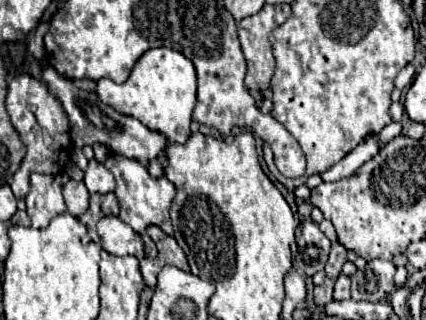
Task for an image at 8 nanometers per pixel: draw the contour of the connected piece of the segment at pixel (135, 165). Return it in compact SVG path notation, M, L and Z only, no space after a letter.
M112 153L108 159L106 159L106 169L110 169L116 177L116 197L120 201L120 219L124 223L128 223L136 233L142 233L148 225L156 225L160 227L166 235L172 235L174 229L172 229L172 223L170 223L170 201L174 197L174 185L162 175L158 179L150 177L150 173L146 171L146 167L136 161L136 159L128 159L124 155L118 155L118 153Z

